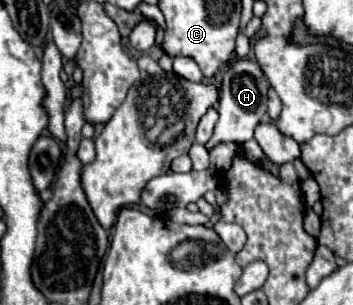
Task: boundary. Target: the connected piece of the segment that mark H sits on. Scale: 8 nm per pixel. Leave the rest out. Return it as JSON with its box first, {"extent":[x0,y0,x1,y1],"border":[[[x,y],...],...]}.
{"extent":[205,59,269,149],"border":[[[235,59],[231,67],[221,77],[221,89],[219,89],[219,121],[215,125],[213,137],[205,143],[207,149],[213,149],[217,143],[233,141],[237,145],[253,139],[253,129],[261,121],[261,117],[267,111],[267,89],[269,81],[257,61],[253,59]]]}

